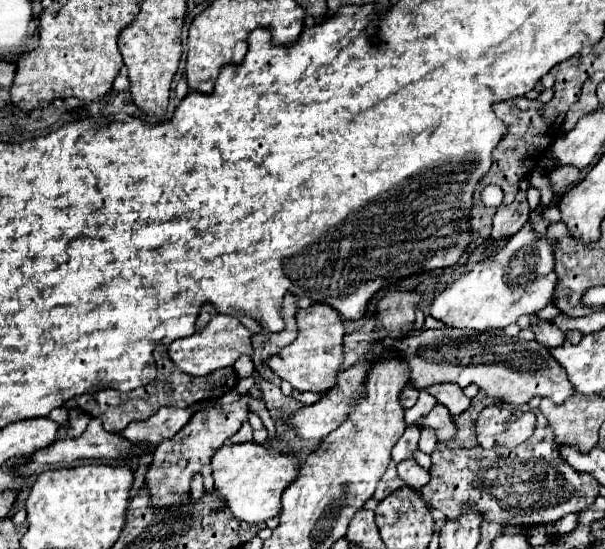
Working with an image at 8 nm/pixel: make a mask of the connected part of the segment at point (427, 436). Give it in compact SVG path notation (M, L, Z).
M423 428L421 430L421 438L419 438L419 450L425 454L431 454L435 450L437 438L435 438L435 430L431 428Z

